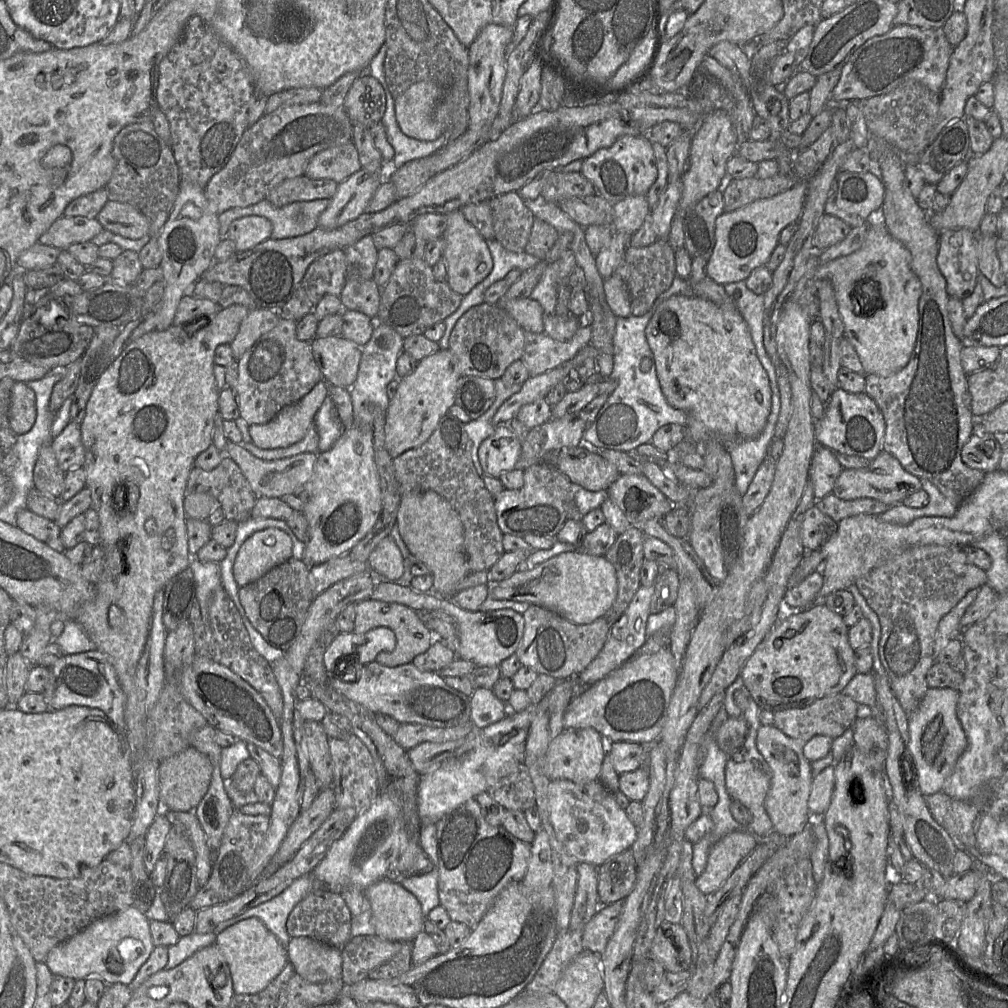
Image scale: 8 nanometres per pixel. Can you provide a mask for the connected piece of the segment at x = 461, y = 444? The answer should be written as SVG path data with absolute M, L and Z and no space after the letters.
M450 413L441 418L429 439L420 447L393 458L400 493L434 491L456 510L464 529L464 548L469 572L489 571L503 555L504 534L497 523L494 497L485 487L471 458L471 441L465 424Z

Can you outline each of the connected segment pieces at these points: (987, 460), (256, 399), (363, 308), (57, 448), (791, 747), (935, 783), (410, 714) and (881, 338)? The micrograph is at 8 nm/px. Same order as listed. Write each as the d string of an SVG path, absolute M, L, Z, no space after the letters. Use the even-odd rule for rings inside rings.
M994 434L972 435L964 445L961 457L970 468L990 473L998 469L1002 445Z
M282 318L237 360L238 378L232 389L240 417L249 426L270 422L284 407L302 399L323 380L310 342L297 339L296 326L297 321Z
M346 275L344 288L339 296L344 310L355 310L376 320L381 288L371 280L349 279Z
M71 421L61 434L53 439L52 449L63 472L82 468L85 463L85 449L82 444L81 425Z
M762 725L757 731L756 745L771 769L770 787L764 807L774 830L782 836L790 837L801 832L813 819L808 808L808 799L814 777L811 762L803 754L804 743L787 736L774 725Z
M929 688L919 706L908 717L908 750L923 796L942 792L945 782L967 747L967 737L957 717L959 691Z
M374 661L358 669L353 683L344 677L332 676L330 684L336 691L374 714L391 716L400 724L450 728L471 721L470 696L448 686L437 672L422 671L412 662L387 667Z
M871 219L871 225L863 245L855 252L821 264L815 270L814 279L831 281L839 315L843 323L843 337L853 346L865 375L888 376L902 370L909 362L917 340L919 329L919 299L922 285L911 269L911 254L899 241L895 240L883 222ZM853 296L868 307L863 315L853 312Z

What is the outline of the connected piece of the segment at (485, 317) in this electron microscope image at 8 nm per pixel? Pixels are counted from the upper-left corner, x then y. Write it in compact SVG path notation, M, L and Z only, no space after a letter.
M483 302L471 307L459 318L449 338L449 349L457 360L461 376L496 380L502 377L509 365L522 358L525 333L497 303Z

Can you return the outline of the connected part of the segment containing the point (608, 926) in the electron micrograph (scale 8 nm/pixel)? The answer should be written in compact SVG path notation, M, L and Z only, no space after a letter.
M623 901L601 906L585 925L582 934L584 950L600 955L613 935L623 910Z

